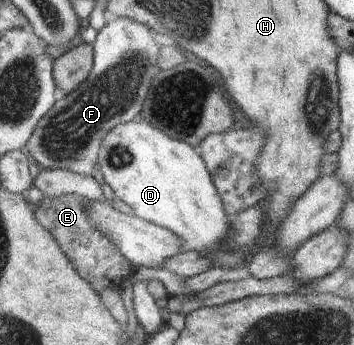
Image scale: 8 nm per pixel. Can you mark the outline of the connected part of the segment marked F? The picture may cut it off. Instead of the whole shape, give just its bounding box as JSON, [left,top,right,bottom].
[24,17,161,175]

